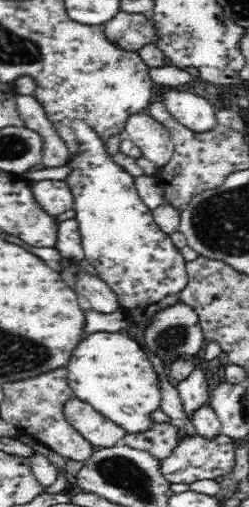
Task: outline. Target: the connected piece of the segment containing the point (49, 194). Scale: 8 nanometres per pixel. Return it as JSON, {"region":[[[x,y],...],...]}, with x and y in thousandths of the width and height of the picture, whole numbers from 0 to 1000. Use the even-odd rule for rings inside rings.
{"region":[[[153,357],[124,365],[133,391],[165,414],[197,426],[233,426],[297,412],[285,371],[257,357]]]}

